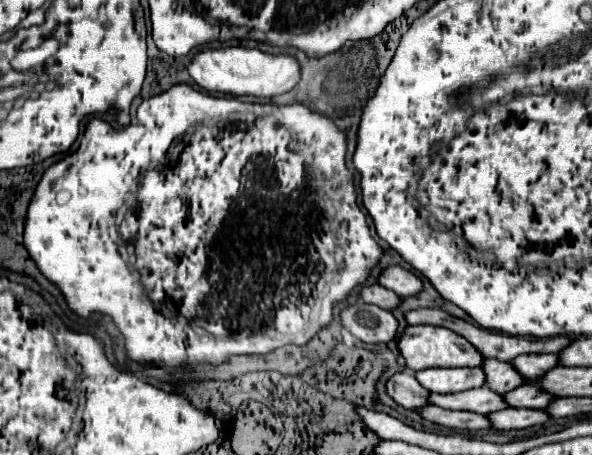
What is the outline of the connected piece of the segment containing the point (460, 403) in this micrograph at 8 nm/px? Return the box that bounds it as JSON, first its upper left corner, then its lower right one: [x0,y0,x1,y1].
[428,387,508,415]

